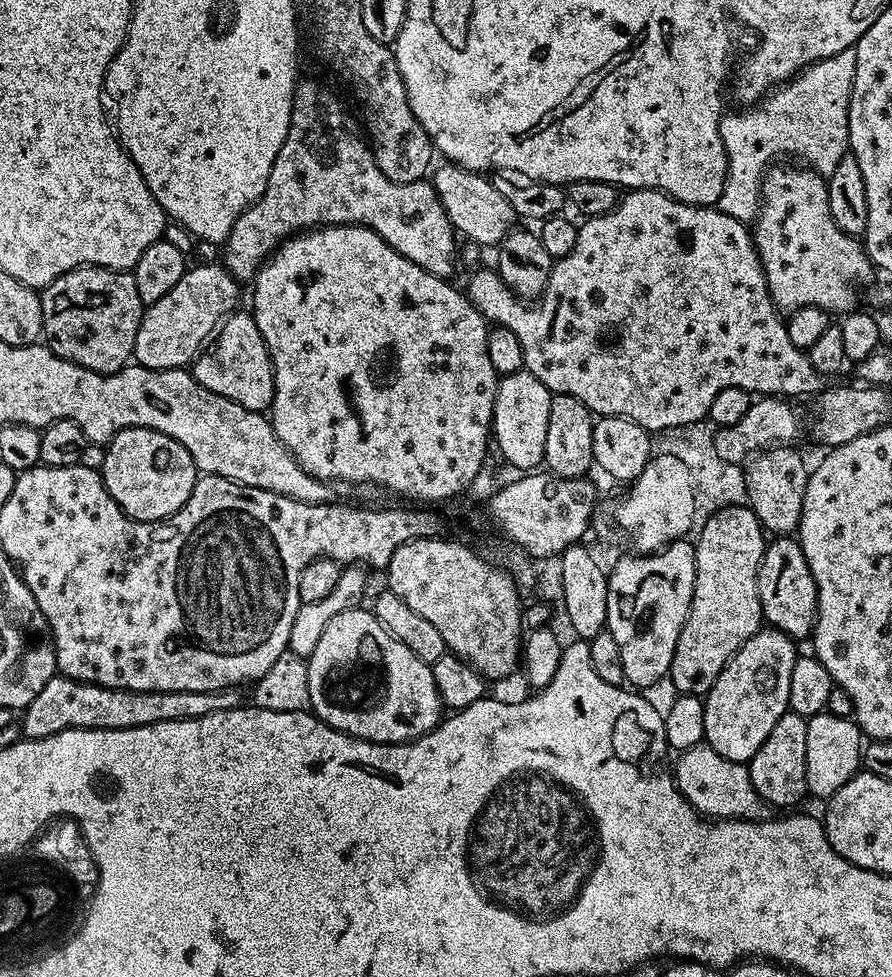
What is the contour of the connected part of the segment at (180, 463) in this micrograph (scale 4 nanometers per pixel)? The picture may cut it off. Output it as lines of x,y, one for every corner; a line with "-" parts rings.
127,428
104,448
104,485
118,506
134,520
164,520
190,498
198,469
194,458
174,438
149,428

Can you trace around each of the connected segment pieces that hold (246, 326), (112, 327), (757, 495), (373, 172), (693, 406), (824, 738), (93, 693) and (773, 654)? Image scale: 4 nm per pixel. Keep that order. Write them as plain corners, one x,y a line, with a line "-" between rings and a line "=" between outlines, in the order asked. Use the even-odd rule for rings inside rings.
237,310
221,323
214,339
201,351
190,368
192,377
206,390
238,402
246,410
267,413
274,398
274,370
262,330
247,311
=
91,266
75,268
47,284
40,292
40,301
44,323
42,340
54,354
83,368
105,374
116,372
133,359
134,342
138,338
138,326
146,305
138,298
136,277
131,271
=
777,446
766,448
763,452
751,457
744,468
746,494
748,495
747,507
751,508
758,518
761,528
773,537
787,536
795,533
800,526
802,518
802,498
806,494
809,465
804,465
804,460
795,452
792,446
=
308,80
305,84
303,81
296,85
296,93
292,99
290,130
286,134
286,142
282,142
282,150
278,150
278,158
274,158
270,182
266,182
266,190
259,200
234,222
227,240
222,244
222,263
237,281
251,281
264,261
269,259
285,240
321,226
334,224
361,224
363,228
373,228
398,254
410,258
410,262
422,266
422,270
443,280
452,278
456,272
458,233
443,209
434,184
427,179
413,184
395,184
393,180
386,178
386,174
382,174
376,159
372,157
371,147
363,133
360,134
353,118
332,93
327,92
322,85
=
654,188
625,191
614,210
601,216
589,216
583,223
578,227
578,242
574,242
574,250
570,250
566,258
553,263
546,290
539,300
520,300
509,290
506,282
502,282
499,271
491,267
474,273
468,280
468,288
466,287
468,299
484,315
489,325
499,326
514,333
514,338
518,338
518,346
522,346
524,368
534,374
534,378
538,378
538,382
545,384
553,394
578,398
578,402
582,402
597,417
630,418
638,422
638,426
647,428
649,433
657,434
656,432
664,432
667,428
679,430
690,424
701,423
707,417
710,402
714,402
714,397
727,388
741,388
764,398
793,398
792,396
811,397
825,387
825,377
816,372
814,366
810,366
807,351
790,342
788,325
770,298
768,283
756,254
754,236
747,223
735,220
730,214
721,212
719,207
683,204
682,201
=
828,711
807,717
806,726
806,786
807,795
833,796
862,768
862,733
855,719
838,718
=
57,674
50,678
50,682
46,682
46,686
42,686
42,690
38,690
38,698
34,698
34,702
23,709
22,732
27,739
37,740
50,734
58,734
67,728
118,730
150,726
158,722
193,720
241,707
242,700
238,693
236,688
226,688
223,692
123,692
117,688
84,684
81,680
72,680
69,676
=
771,626
761,627
760,631
753,634
729,658
722,674
718,674
714,686
708,691
707,696
703,697
706,718
704,738
711,748
722,754
722,758
730,758
739,764
751,760
758,746
762,746
762,742
770,738
770,730
774,730
774,726
784,717
784,713
789,711
790,674
794,670
794,662
798,655
798,649
795,647
797,648
797,645
792,637
785,632
780,632

